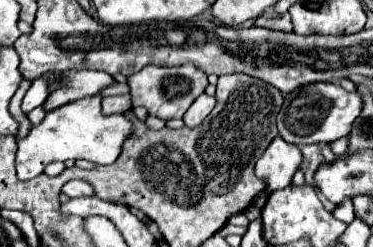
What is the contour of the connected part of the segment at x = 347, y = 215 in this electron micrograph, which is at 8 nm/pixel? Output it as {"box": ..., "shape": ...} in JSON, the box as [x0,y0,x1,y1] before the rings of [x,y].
{"box":[332,199,355,224],"shape":[[[344,199],[342,205],[337,206],[333,210],[332,214],[338,220],[341,220],[346,224],[350,224],[355,217],[352,199]]]}

